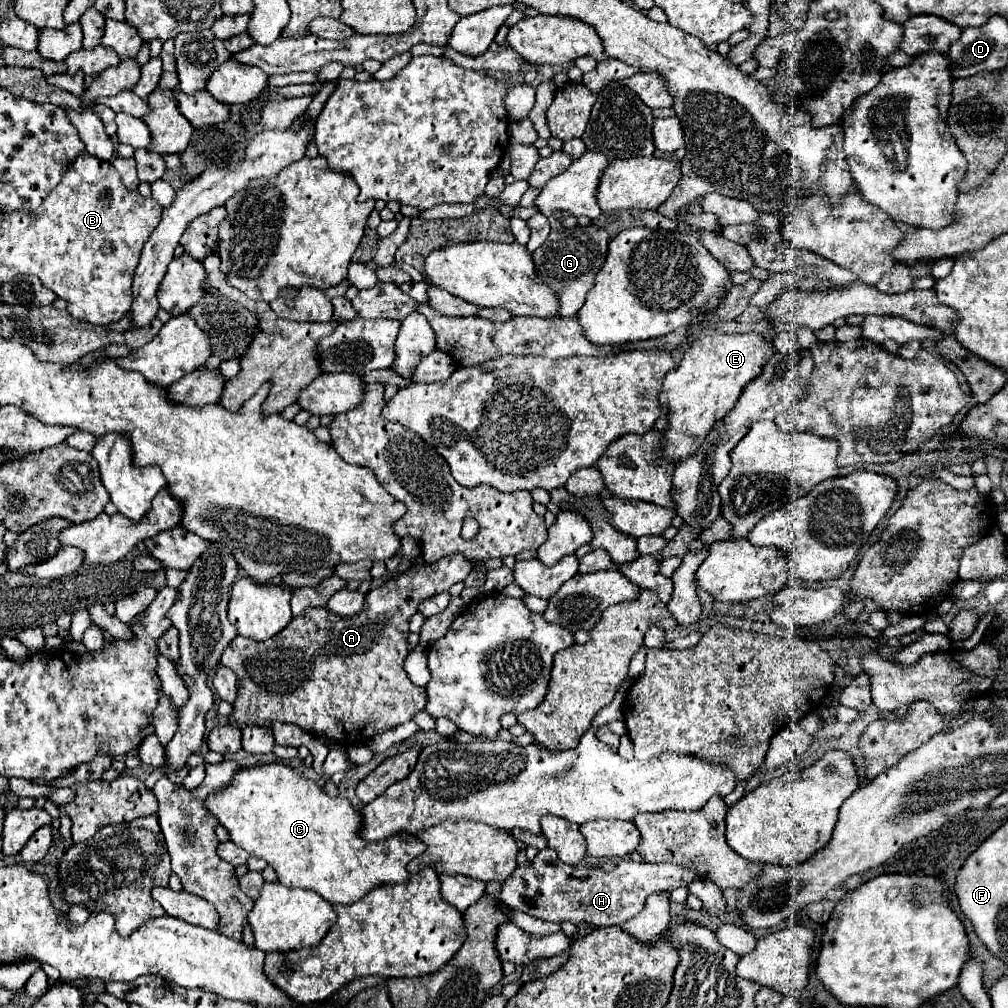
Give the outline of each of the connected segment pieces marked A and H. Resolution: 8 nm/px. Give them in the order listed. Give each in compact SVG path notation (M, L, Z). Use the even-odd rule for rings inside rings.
M464 554L444 556L438 562L422 564L370 590L362 612L352 618L340 618L326 608L308 608L300 616L294 616L288 628L268 642L252 642L250 638L236 636L226 646L220 660L238 676L238 696L232 704L234 720L242 726L270 726L272 722L296 724L314 738L330 740L346 748L368 744L376 734L412 720L426 708L426 690L412 684L404 670L404 660L408 656L408 622L422 600L446 592L470 572L472 562Z
M544 848L530 862L530 866L518 866L510 878L504 880L500 900L520 912L528 912L530 916L564 922L570 920L574 924L596 924L596 926L612 926L624 924L628 918L634 918L646 898L654 892L674 890L680 886L690 886L698 880L698 872L678 864L648 864L648 862L620 862L610 874L602 872L598 866L570 866L560 862L556 850Z

